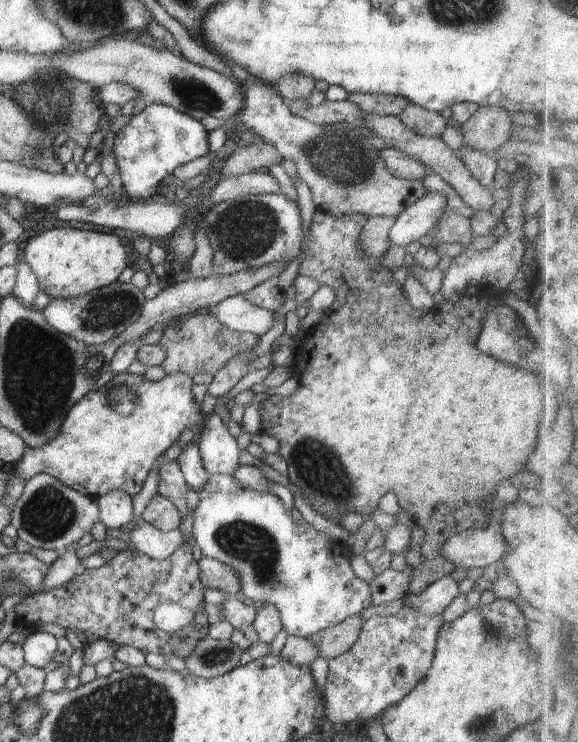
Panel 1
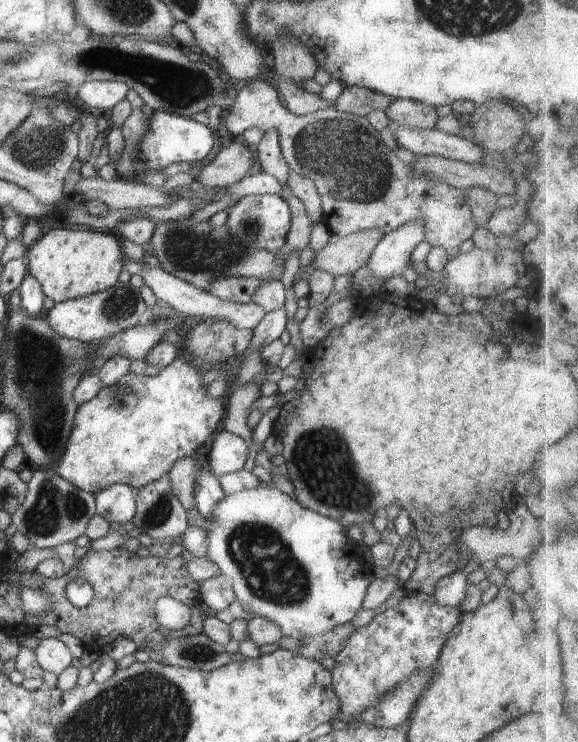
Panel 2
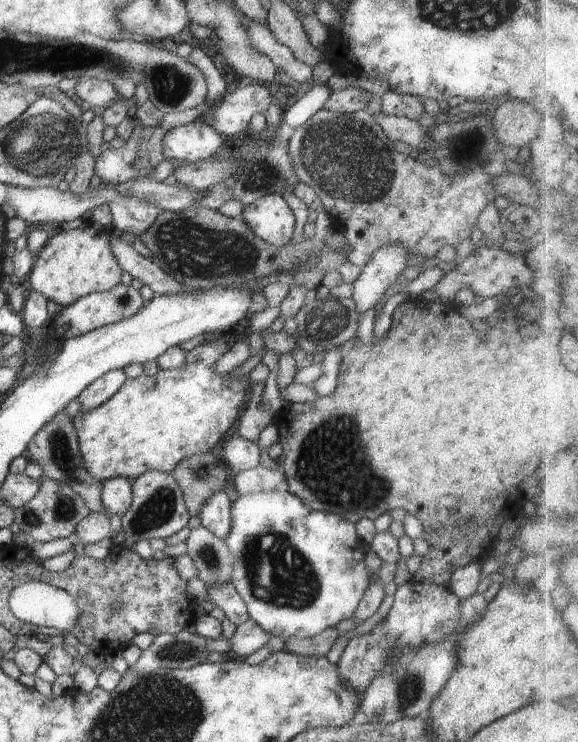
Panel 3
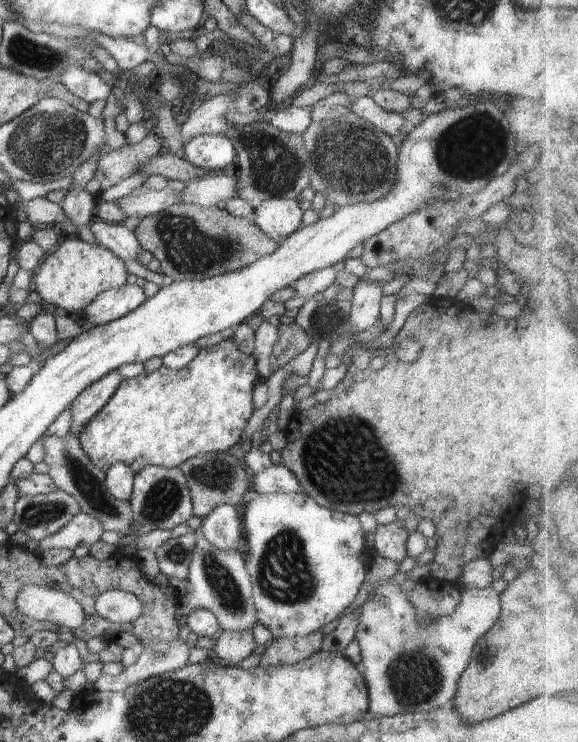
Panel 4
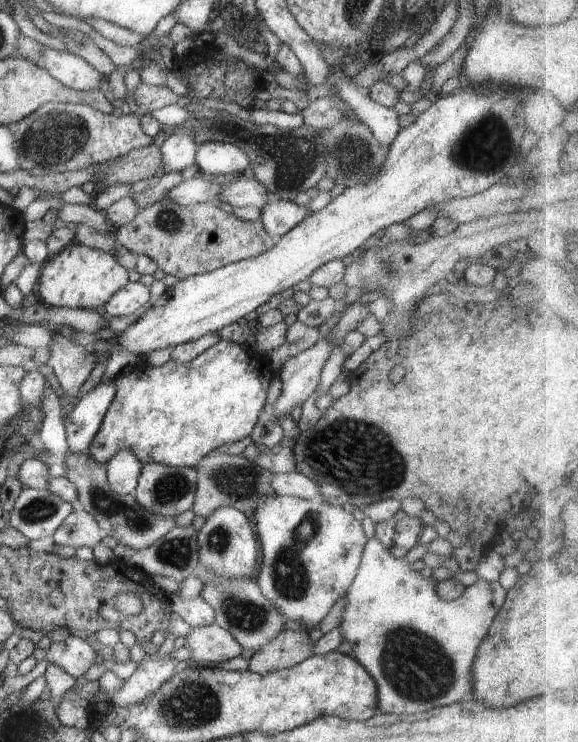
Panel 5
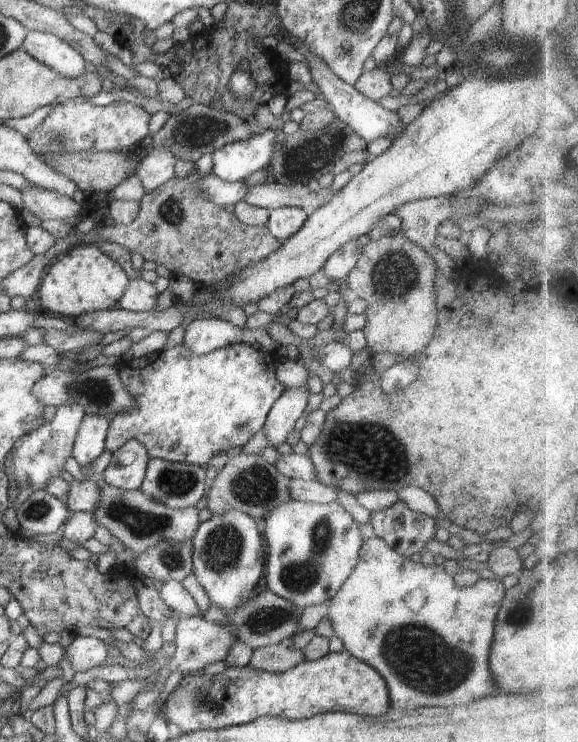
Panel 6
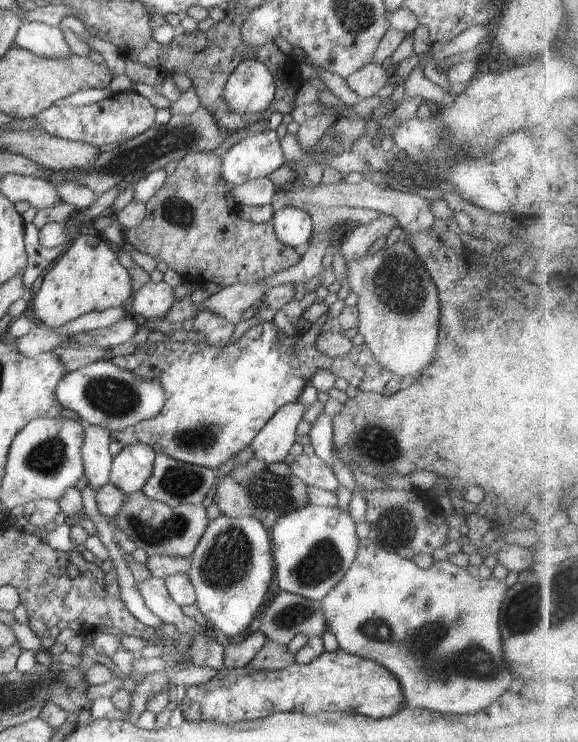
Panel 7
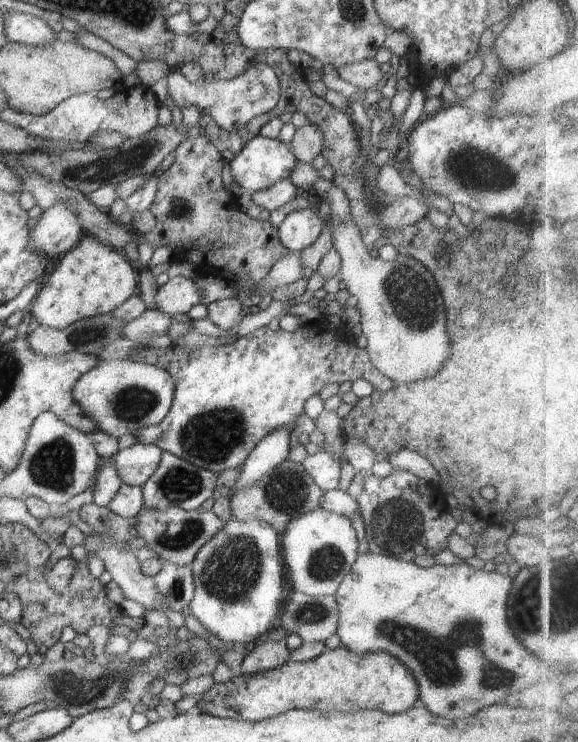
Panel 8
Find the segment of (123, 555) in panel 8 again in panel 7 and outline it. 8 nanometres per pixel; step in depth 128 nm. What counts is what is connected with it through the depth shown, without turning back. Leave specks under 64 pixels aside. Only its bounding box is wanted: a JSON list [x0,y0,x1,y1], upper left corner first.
[137,577,224,671]

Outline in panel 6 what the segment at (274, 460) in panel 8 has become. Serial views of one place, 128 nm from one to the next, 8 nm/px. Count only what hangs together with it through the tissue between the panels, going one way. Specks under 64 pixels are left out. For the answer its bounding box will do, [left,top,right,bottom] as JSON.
[263,387,310,447]

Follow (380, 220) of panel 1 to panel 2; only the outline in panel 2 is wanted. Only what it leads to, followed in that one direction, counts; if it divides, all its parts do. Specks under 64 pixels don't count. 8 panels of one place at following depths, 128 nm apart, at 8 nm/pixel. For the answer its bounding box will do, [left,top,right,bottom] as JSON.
[310,230,383,277]

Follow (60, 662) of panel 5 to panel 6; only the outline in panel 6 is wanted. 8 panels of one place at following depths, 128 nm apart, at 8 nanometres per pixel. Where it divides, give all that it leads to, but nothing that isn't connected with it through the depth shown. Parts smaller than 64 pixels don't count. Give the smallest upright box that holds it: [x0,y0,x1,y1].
[65,633,108,672]

